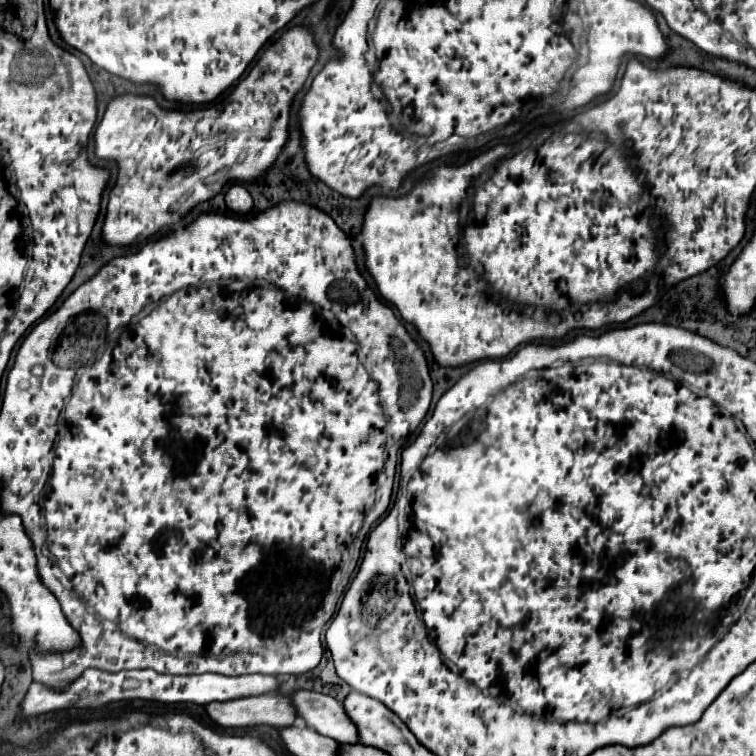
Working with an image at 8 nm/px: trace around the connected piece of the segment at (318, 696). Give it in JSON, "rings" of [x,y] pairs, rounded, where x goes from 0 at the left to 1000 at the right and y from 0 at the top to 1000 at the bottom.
{"rings":[[[393,914],[385,919],[385,925],[396,948],[403,951],[403,956],[419,970],[459,985],[475,983],[472,962],[456,943],[454,930],[446,925],[419,914]]]}

